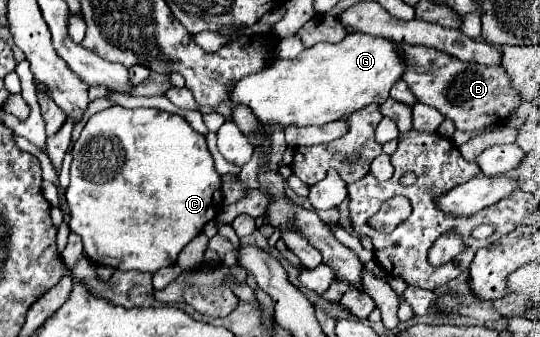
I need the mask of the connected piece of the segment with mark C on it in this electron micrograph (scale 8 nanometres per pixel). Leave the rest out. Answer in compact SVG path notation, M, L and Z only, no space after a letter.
M111 106L103 112L97 112L95 116L89 118L89 122L85 124L79 140L73 146L73 162L71 162L71 184L65 192L69 208L71 208L71 230L75 234L79 234L83 238L83 246L87 250L87 256L95 262L95 264L103 264L103 266L111 266L117 270L137 270L137 272L157 272L159 268L165 266L173 266L177 262L179 252L197 236L197 232L201 232L201 228L213 220L223 206L223 194L221 194L221 176L215 172L213 166L213 158L207 150L207 142L205 136L197 134L181 116L171 114L157 108L135 108L135 110L127 110L123 106Z

